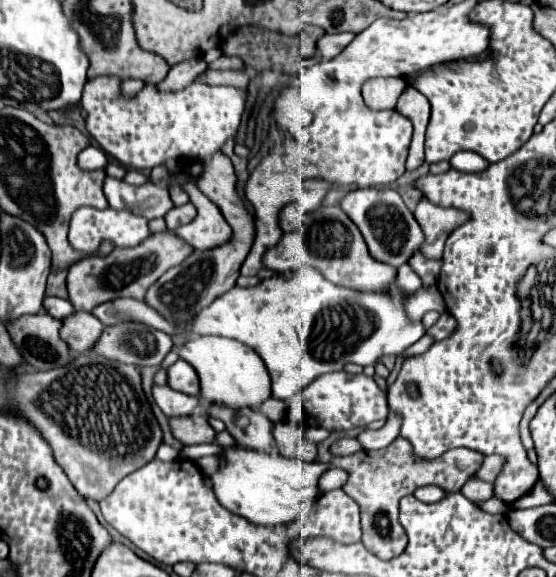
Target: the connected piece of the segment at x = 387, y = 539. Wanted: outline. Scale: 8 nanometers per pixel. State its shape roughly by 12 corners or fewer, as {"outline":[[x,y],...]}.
{"outline":[[405,438],[335,456],[343,492],[361,506],[363,546],[399,556],[399,500],[435,484],[461,490],[483,454],[417,458]]}

